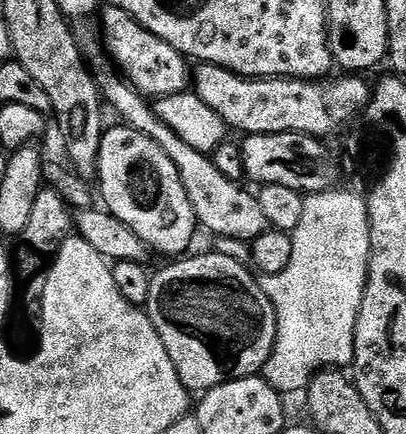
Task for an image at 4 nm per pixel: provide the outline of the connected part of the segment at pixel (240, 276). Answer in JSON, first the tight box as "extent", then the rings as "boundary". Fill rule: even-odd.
{"extent":[144,251,278,395],"boundary":[[[217,251],[202,253],[199,257],[189,257],[190,256],[187,256],[185,259],[175,260],[173,263],[170,263],[167,269],[162,269],[159,273],[155,272],[153,276],[151,276],[150,294],[148,295],[144,308],[146,314],[152,319],[156,331],[168,351],[168,359],[172,359],[172,363],[176,367],[176,375],[180,375],[184,387],[190,390],[191,394],[201,395],[212,387],[220,387],[220,383],[228,383],[232,380],[232,377],[233,379],[244,379],[245,377],[261,374],[262,369],[268,363],[268,359],[272,355],[272,347],[276,343],[276,327],[278,324],[276,323],[274,305],[270,302],[268,295],[264,293],[259,285],[259,278],[255,276],[243,262],[237,261],[234,258],[229,258],[228,255],[220,254]]]}

